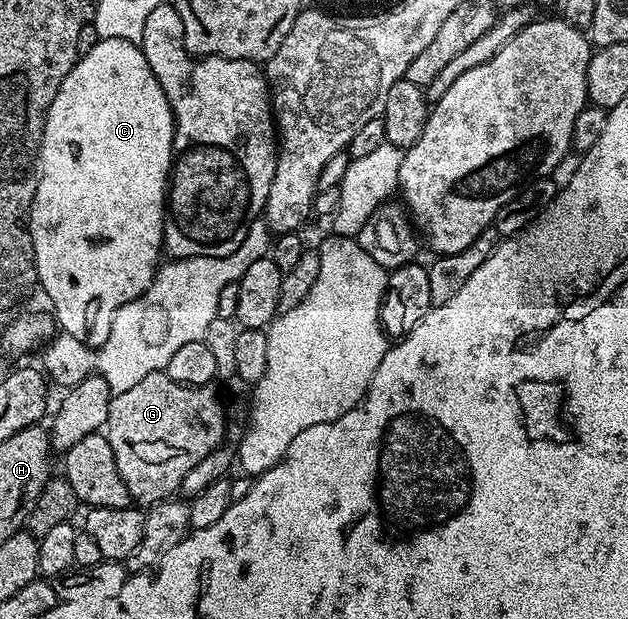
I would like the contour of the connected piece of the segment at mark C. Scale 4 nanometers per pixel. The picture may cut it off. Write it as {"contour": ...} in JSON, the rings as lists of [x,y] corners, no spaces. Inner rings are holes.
{"contour":[[[99,38],[98,43],[74,63],[72,72],[68,72],[68,76],[64,76],[64,80],[48,108],[42,133],[42,147],[38,150],[36,167],[38,183],[34,193],[34,203],[30,209],[30,235],[38,269],[38,286],[46,293],[47,300],[54,305],[52,313],[61,333],[80,340],[85,346],[91,348],[102,346],[104,340],[108,338],[112,320],[118,309],[124,304],[136,300],[136,296],[143,294],[152,284],[154,274],[158,270],[160,259],[164,254],[162,233],[166,223],[168,175],[172,169],[173,152],[174,117],[172,108],[168,104],[168,96],[164,96],[164,88],[160,88],[160,80],[156,80],[156,76],[152,76],[152,68],[148,68],[148,60],[144,60],[141,45],[128,40]]]}

